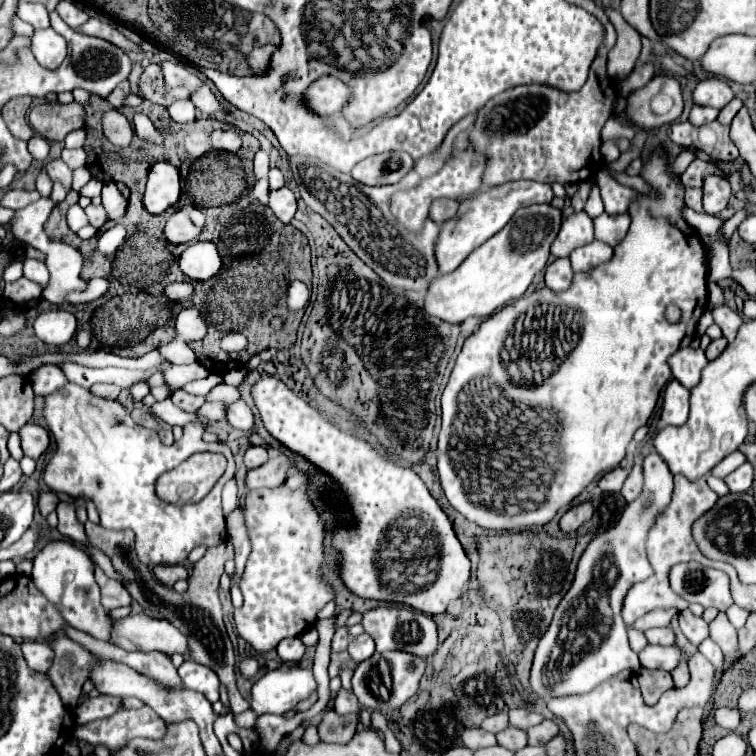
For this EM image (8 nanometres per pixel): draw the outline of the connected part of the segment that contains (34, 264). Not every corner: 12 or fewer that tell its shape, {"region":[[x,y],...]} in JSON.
{"region":[[26,259],[24,277],[48,285],[48,269],[42,261]]}

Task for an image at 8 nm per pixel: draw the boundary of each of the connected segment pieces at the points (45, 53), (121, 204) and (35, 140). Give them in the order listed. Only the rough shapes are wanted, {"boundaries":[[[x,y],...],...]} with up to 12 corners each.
{"boundaries":[[[52,27],[38,29],[32,53],[46,69],[66,59],[66,41]],[[104,183],[102,205],[108,219],[120,219],[128,201],[116,183]],[[34,135],[28,139],[28,151],[38,163],[46,161],[48,141]]]}

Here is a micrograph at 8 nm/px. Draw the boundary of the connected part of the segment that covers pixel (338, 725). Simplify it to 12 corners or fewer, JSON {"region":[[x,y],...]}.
{"region":[[328,711],[318,735],[328,743],[348,743],[358,715]]}

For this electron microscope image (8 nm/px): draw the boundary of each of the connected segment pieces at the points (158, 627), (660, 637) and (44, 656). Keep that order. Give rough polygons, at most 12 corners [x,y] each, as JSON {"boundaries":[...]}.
{"boundaries":[[[128,615],[112,623],[126,651],[182,653],[186,637],[166,619]],[[668,627],[648,629],[648,643],[672,645],[674,633]],[[24,641],[22,653],[30,669],[46,673],[52,647],[42,641]]]}

